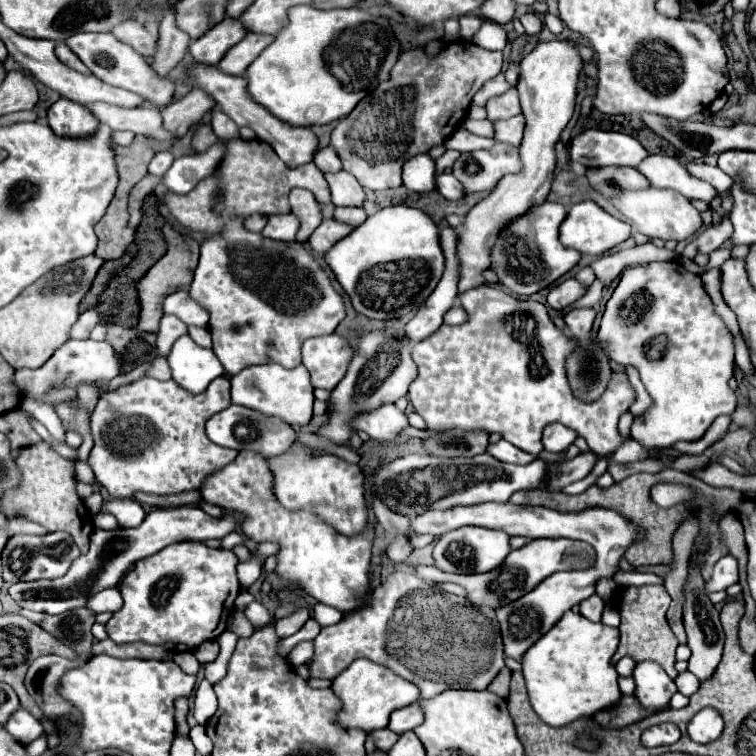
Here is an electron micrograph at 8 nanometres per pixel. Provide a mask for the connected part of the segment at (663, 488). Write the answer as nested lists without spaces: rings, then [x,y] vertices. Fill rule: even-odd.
[[[656,484],[652,490],[654,502],[662,508],[670,508],[678,502],[690,502],[692,500],[692,490],[682,486],[682,484]]]

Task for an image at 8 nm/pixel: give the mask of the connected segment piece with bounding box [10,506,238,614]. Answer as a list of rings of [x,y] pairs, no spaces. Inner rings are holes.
[[[180,506],[180,508],[156,508],[152,510],[138,528],[120,528],[120,530],[100,530],[96,528],[90,536],[90,550],[78,556],[70,570],[62,578],[54,580],[32,580],[32,582],[16,582],[10,586],[10,596],[22,606],[34,612],[60,614],[78,606],[86,606],[86,602],[104,588],[114,588],[120,584],[128,568],[146,556],[160,552],[162,548],[184,542],[184,540],[212,540],[224,538],[226,534],[236,530],[236,516],[224,514],[222,518],[212,518],[198,506]]]

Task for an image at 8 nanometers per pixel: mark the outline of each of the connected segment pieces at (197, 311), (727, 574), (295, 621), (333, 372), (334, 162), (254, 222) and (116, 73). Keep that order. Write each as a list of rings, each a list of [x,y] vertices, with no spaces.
[[[178,290],[166,298],[164,314],[174,314],[182,318],[182,322],[186,322],[188,326],[206,326],[210,318],[206,308],[202,308],[196,300],[192,300],[186,290]]]
[[[724,556],[716,562],[714,566],[714,574],[708,580],[706,588],[708,592],[716,592],[716,590],[726,590],[728,586],[738,582],[738,562],[734,556]]]
[[[298,608],[296,612],[292,612],[290,616],[286,616],[286,618],[280,618],[280,620],[276,620],[274,622],[274,626],[276,626],[276,634],[280,636],[280,638],[286,638],[286,636],[292,636],[292,634],[296,634],[304,624],[306,624],[306,620],[310,618],[310,608]]]
[[[336,332],[310,338],[302,346],[302,364],[308,368],[316,388],[334,390],[344,378],[352,356],[354,348],[344,336]]]
[[[324,146],[314,154],[314,164],[320,168],[320,172],[338,172],[342,170],[342,162],[332,146]]]
[[[252,214],[252,216],[246,218],[246,228],[248,228],[248,230],[254,230],[254,232],[260,232],[260,230],[266,226],[266,222],[268,222],[266,216],[262,216],[262,214]]]
[[[74,34],[66,40],[66,44],[78,54],[78,58],[82,58],[82,62],[90,68],[90,72],[98,76],[102,82],[136,92],[158,108],[166,108],[172,102],[176,90],[174,80],[170,80],[168,76],[158,76],[142,54],[138,54],[132,46],[118,42],[112,34]]]

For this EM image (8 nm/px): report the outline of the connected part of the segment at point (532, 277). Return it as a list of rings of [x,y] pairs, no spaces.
[[[544,202],[542,206],[530,208],[530,212],[514,220],[496,240],[492,250],[492,270],[498,274],[500,284],[520,296],[530,296],[542,288],[556,282],[580,260],[580,252],[562,246],[558,238],[558,228],[566,218],[566,208],[562,204]]]

